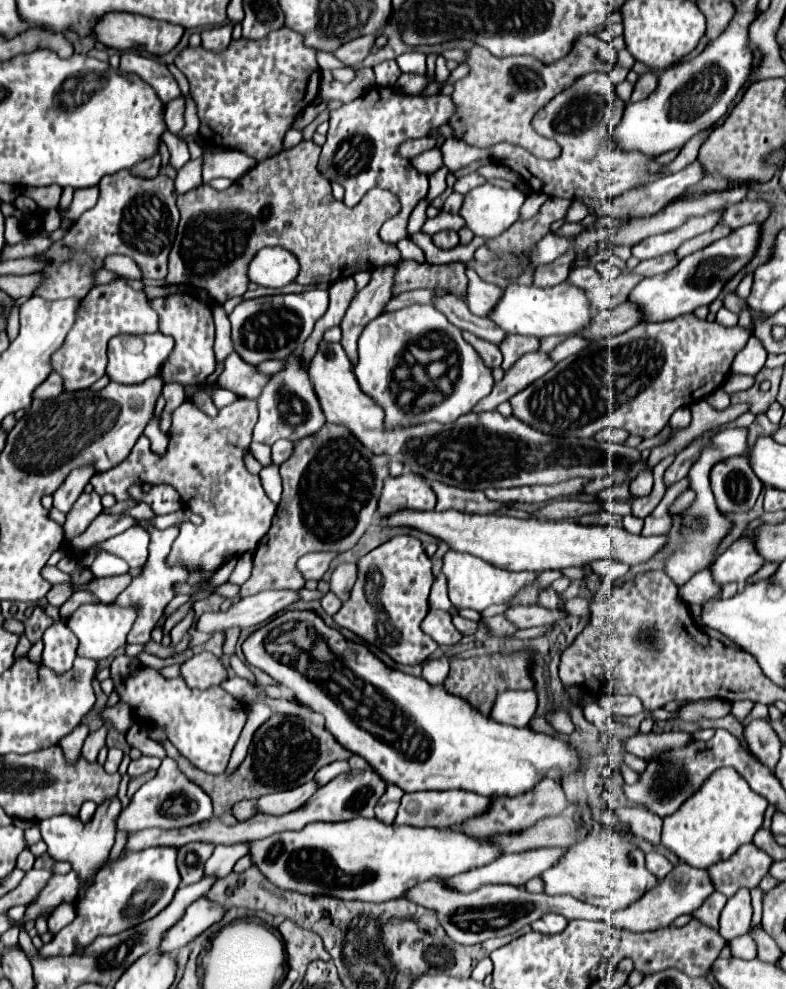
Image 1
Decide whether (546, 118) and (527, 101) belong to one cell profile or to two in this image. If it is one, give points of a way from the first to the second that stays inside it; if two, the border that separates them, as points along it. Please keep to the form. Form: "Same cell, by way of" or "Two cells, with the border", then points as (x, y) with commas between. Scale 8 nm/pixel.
Two cells, with the border (558, 156), (561, 152), (558, 143), (554, 139), (540, 136), (534, 130), (531, 121), (538, 110), (541, 110), (554, 96), (557, 96), (570, 86)

